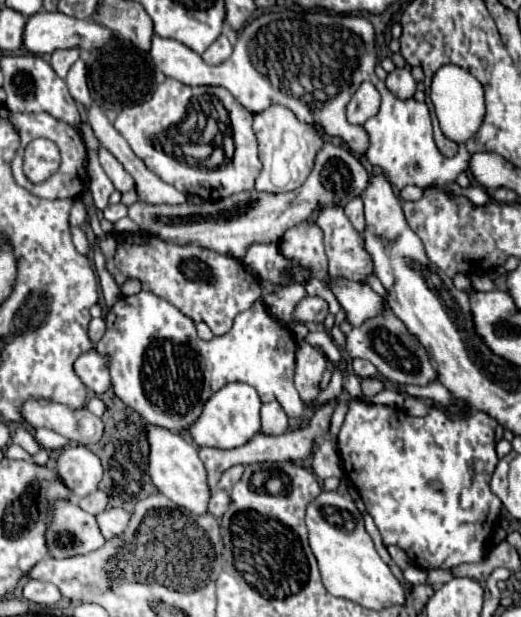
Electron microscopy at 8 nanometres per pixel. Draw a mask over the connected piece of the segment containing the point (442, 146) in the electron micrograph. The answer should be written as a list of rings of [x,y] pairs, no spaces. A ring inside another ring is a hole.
[[[432,118],[432,124],[434,124],[434,142],[436,142],[438,150],[440,150],[446,158],[452,158],[452,156],[456,154],[456,146],[454,146],[454,142],[450,142],[450,140],[446,140],[446,138],[444,138],[444,134],[442,134],[442,132],[440,132],[440,128],[436,126],[434,118]]]

